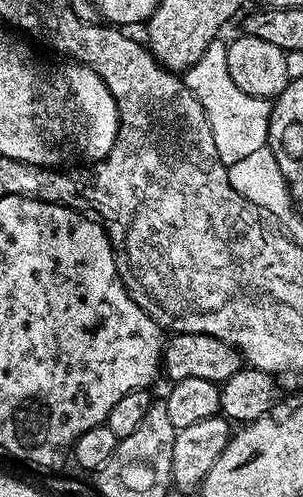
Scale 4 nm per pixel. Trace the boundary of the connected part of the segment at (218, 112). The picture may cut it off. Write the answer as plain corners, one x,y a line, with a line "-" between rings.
224,39
211,41
201,60
184,71
183,79
195,98
202,104
210,120
219,157
223,163
231,166
268,143
272,103
266,98
253,97
249,93
242,92
241,88
234,84
228,70
227,47
228,43

